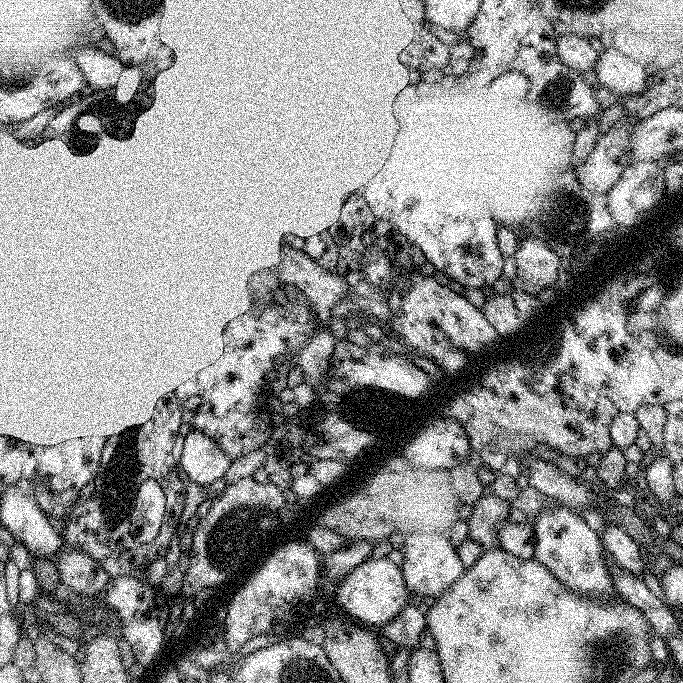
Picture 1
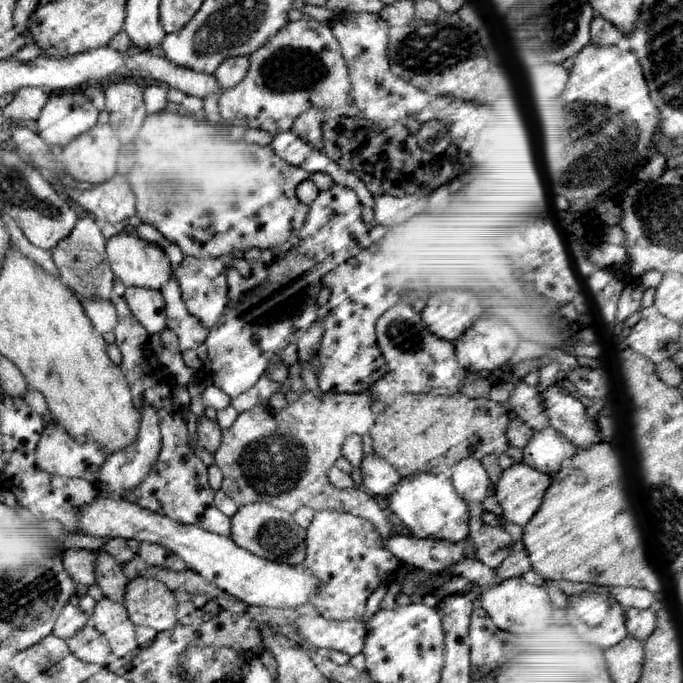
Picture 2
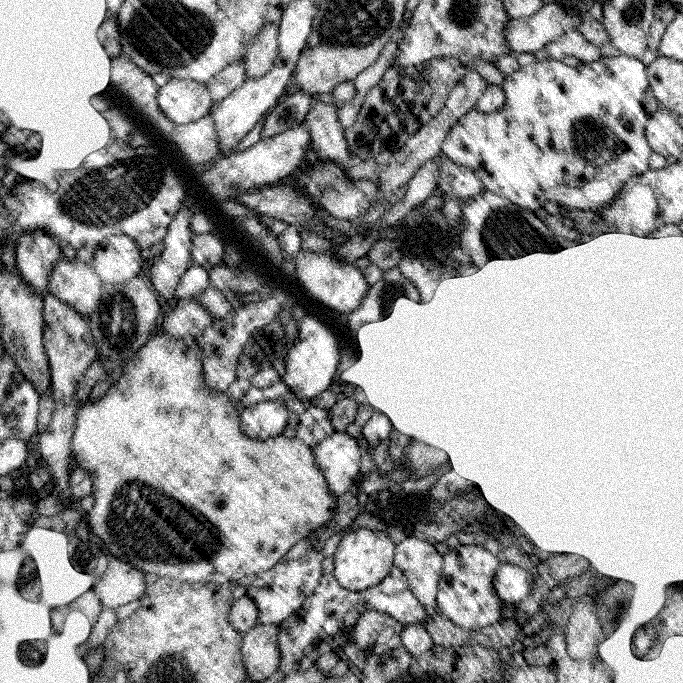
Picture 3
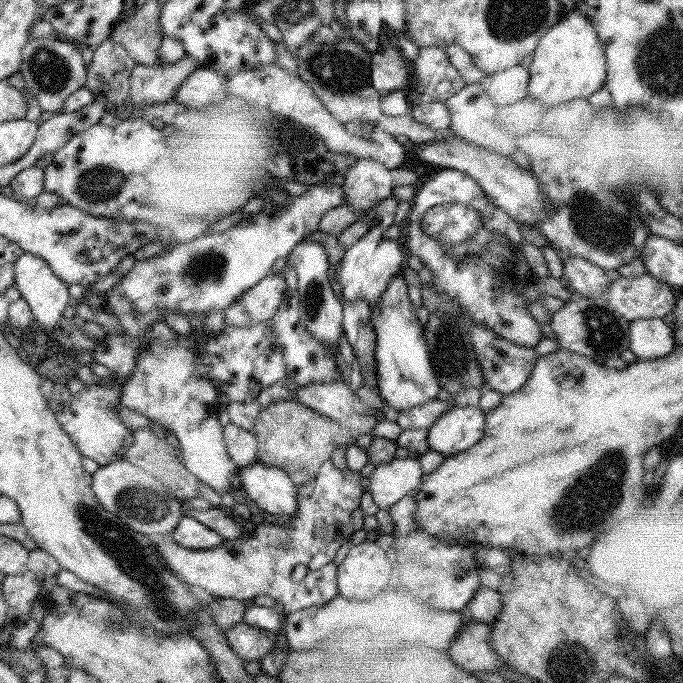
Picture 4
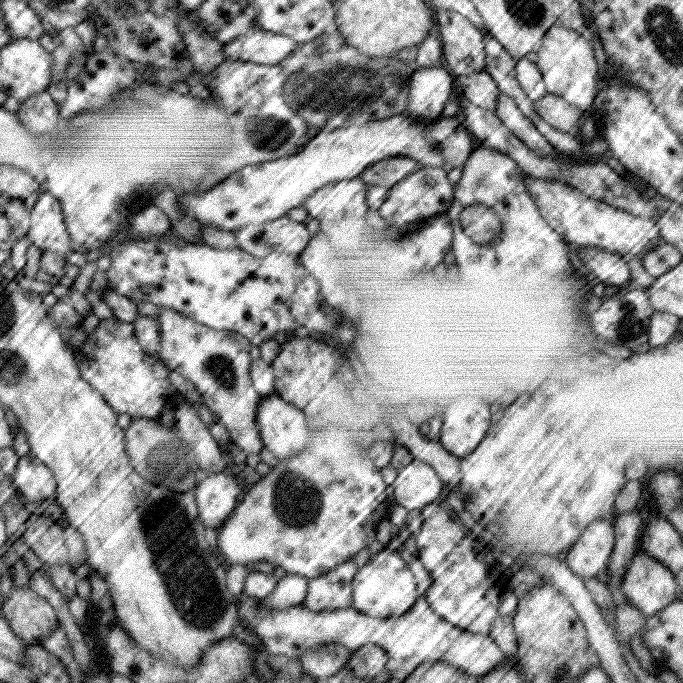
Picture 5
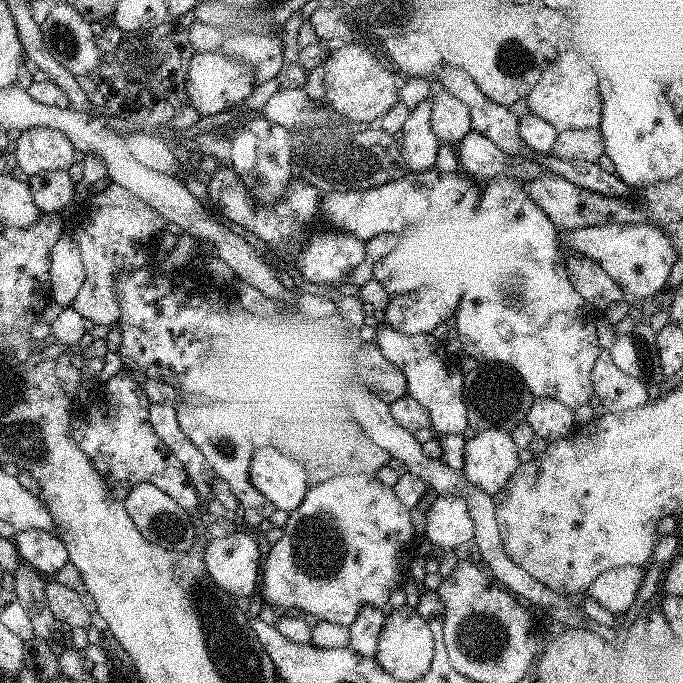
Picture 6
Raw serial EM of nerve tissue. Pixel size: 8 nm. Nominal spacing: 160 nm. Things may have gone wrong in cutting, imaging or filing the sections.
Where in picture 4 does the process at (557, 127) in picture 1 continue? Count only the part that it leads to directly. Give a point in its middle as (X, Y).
(439, 81)

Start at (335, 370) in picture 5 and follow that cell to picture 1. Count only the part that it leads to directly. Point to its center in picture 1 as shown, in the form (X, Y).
(367, 497)

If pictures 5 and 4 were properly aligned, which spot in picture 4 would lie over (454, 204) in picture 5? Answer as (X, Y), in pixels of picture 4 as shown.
(410, 206)

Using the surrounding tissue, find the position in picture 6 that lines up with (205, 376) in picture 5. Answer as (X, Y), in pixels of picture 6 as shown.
(212, 450)

